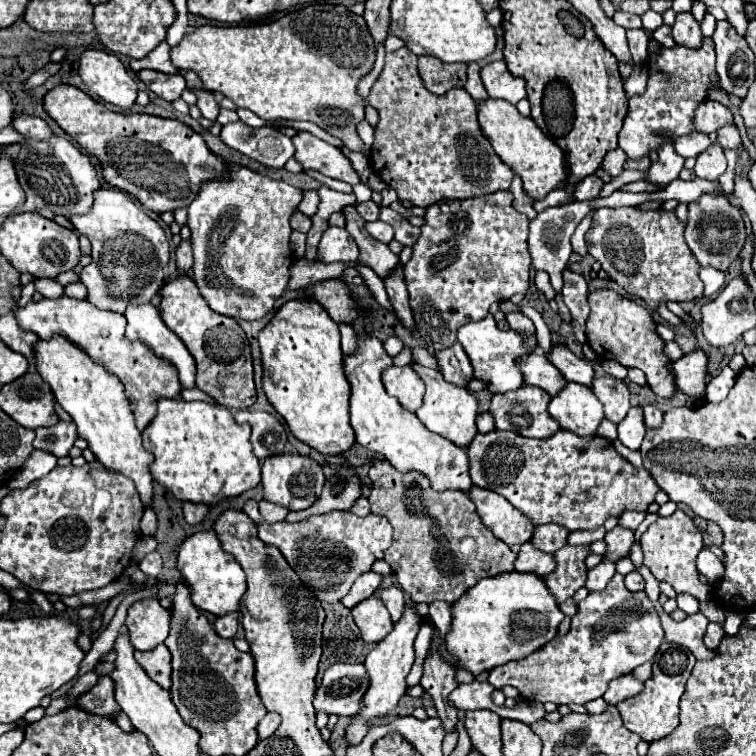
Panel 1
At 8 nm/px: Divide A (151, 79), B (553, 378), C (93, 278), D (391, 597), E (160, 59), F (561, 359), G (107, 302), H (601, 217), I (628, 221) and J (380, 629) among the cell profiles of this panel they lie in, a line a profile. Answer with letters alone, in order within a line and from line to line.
A
B
C G
D
E
F
H I
J

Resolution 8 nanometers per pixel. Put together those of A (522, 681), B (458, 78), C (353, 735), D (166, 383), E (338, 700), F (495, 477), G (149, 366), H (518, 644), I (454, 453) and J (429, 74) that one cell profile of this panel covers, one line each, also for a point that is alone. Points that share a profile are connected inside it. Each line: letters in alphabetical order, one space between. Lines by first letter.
A
B J
C
D G
E
F
H
I

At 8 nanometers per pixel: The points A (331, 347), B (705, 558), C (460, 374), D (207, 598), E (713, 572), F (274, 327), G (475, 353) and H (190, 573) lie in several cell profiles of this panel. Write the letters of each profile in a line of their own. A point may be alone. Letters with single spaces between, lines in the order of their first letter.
A F
B E
C
D H
G

